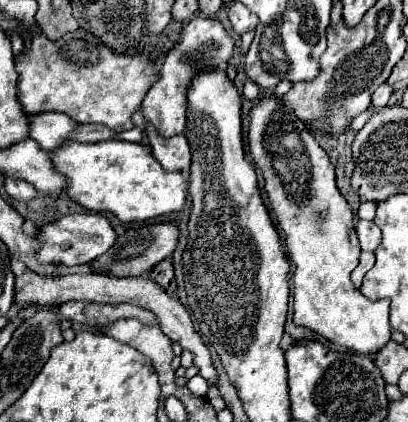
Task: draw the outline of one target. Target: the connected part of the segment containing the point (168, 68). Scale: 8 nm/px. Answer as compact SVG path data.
M195 16L189 20L181 32L173 48L165 54L163 68L159 72L159 80L151 86L143 100L143 116L159 130L163 136L175 136L185 130L185 112L187 112L187 92L191 86L191 78L195 78L201 70L215 70L225 66L233 52L233 38L225 32L219 20L207 16Z

